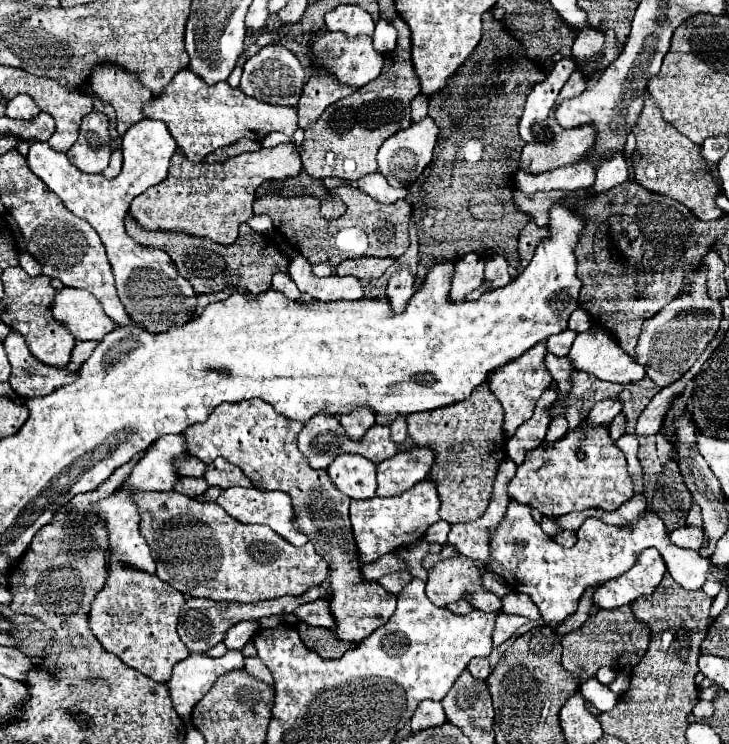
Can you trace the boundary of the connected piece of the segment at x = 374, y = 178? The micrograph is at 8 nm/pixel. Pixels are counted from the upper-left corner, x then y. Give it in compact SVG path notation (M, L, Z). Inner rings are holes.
M372 173L372 175L358 179L356 187L380 203L396 203L398 199L406 199L406 195L408 195L408 191L404 187L396 189L396 187L388 185L384 175L380 175L380 173Z

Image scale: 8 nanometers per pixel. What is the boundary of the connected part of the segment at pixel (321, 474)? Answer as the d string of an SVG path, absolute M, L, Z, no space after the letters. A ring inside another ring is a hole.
M248 399L248 401L242 401L242 403L218 405L204 423L190 425L188 429L184 429L182 435L186 439L186 451L190 455L198 457L200 461L212 463L216 457L222 457L228 463L238 465L258 489L262 489L262 491L284 491L284 493L290 495L292 507L294 507L296 529L310 539L310 543L316 547L316 553L320 557L324 557L330 565L330 583L332 583L332 589L334 589L332 599L330 599L330 613L336 621L334 635L342 641L360 643L374 629L382 627L390 619L390 615L396 609L396 597L392 593L388 593L386 589L382 589L382 585L378 585L374 581L362 581L362 575L360 575L362 563L358 561L356 543L354 543L354 535L352 535L350 519L348 519L350 497L346 497L342 491L336 489L336 485L330 481L326 469L312 469L308 465L306 457L298 451L296 437L302 431L302 427L304 425L300 421L292 421L292 419L276 413L270 403L266 403L262 399Z

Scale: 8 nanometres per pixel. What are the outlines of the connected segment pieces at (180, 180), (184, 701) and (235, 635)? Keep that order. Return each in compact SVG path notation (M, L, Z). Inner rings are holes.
M294 143L242 153L222 163L172 159L168 179L138 195L130 205L130 213L144 229L150 231L184 231L188 235L202 235L216 243L230 245L238 237L240 223L254 215L252 203L256 199L256 189L268 179L284 181L300 175L300 171L302 161Z
M228 651L224 657L212 659L200 653L190 653L184 661L174 665L172 677L168 681L170 699L176 713L188 721L194 705L210 691L214 681L238 667L238 653Z
M240 621L228 629L228 633L224 635L224 645L228 649L242 651L242 647L258 633L258 629L260 629L260 625L256 621Z

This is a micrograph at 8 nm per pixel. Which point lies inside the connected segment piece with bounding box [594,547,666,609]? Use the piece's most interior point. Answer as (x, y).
(641, 579)

